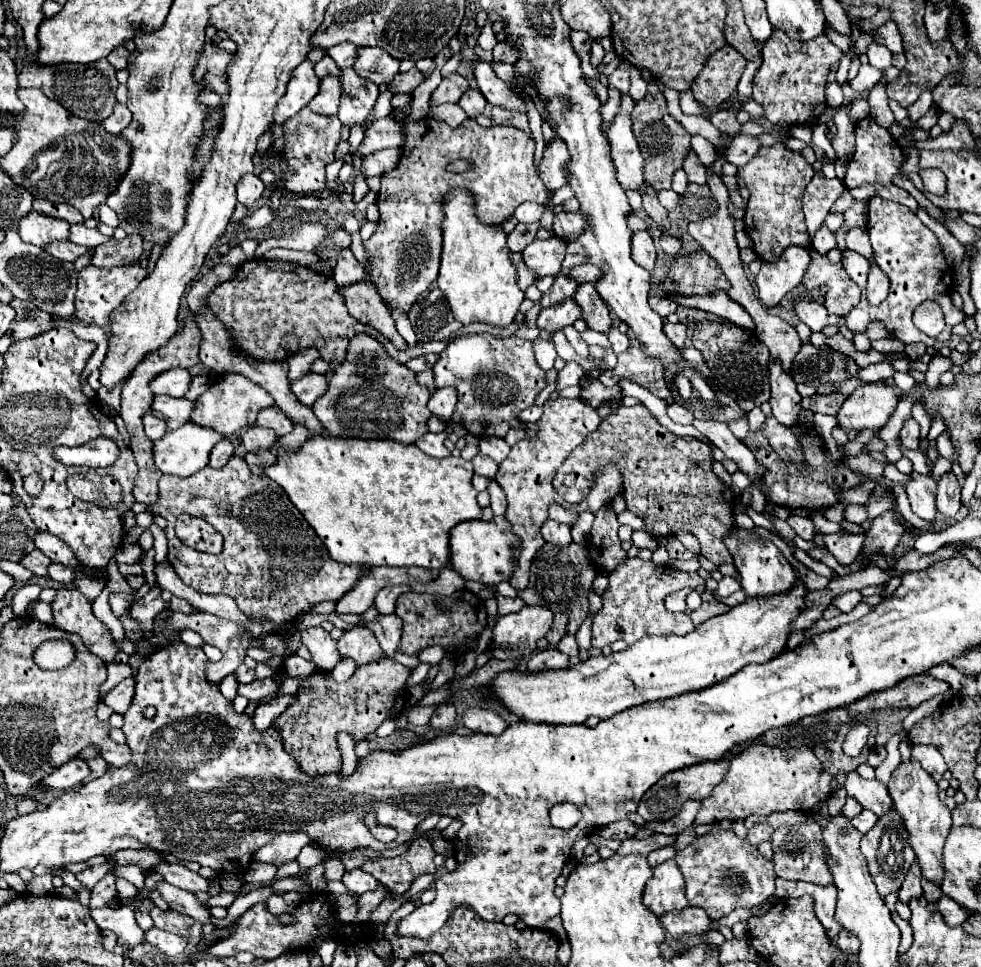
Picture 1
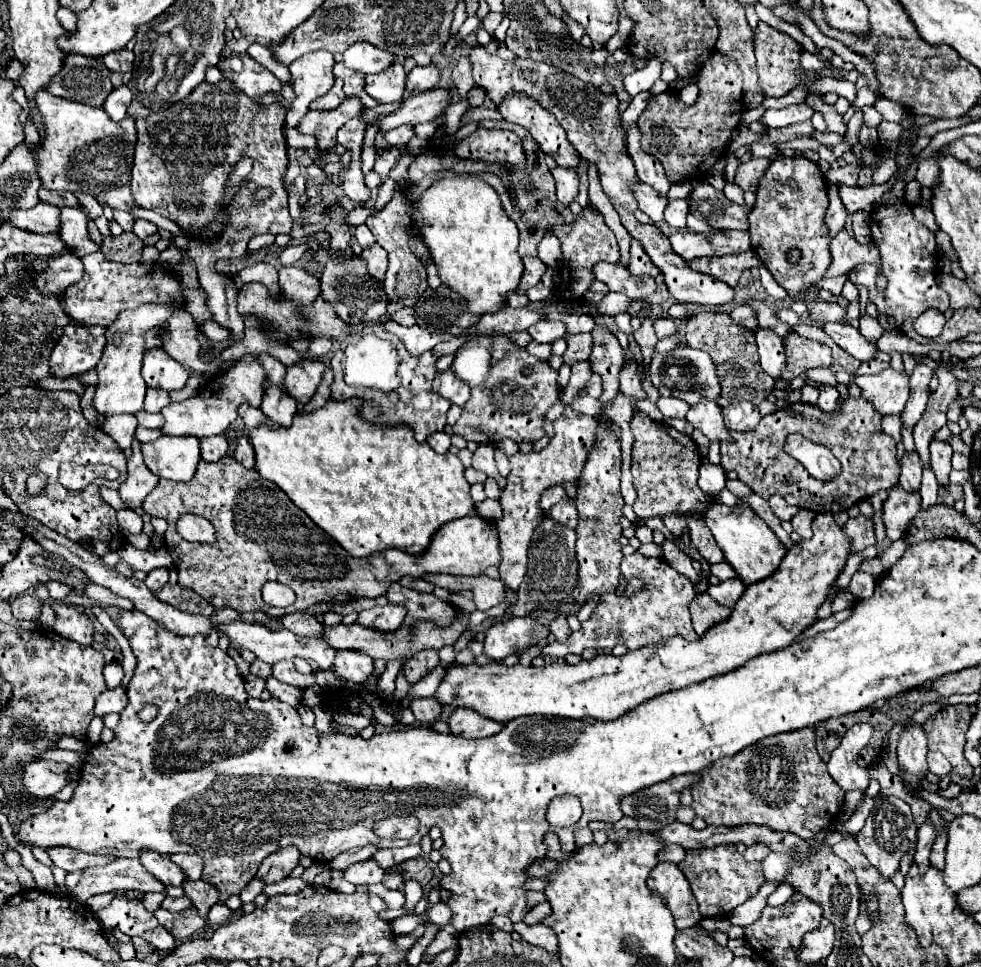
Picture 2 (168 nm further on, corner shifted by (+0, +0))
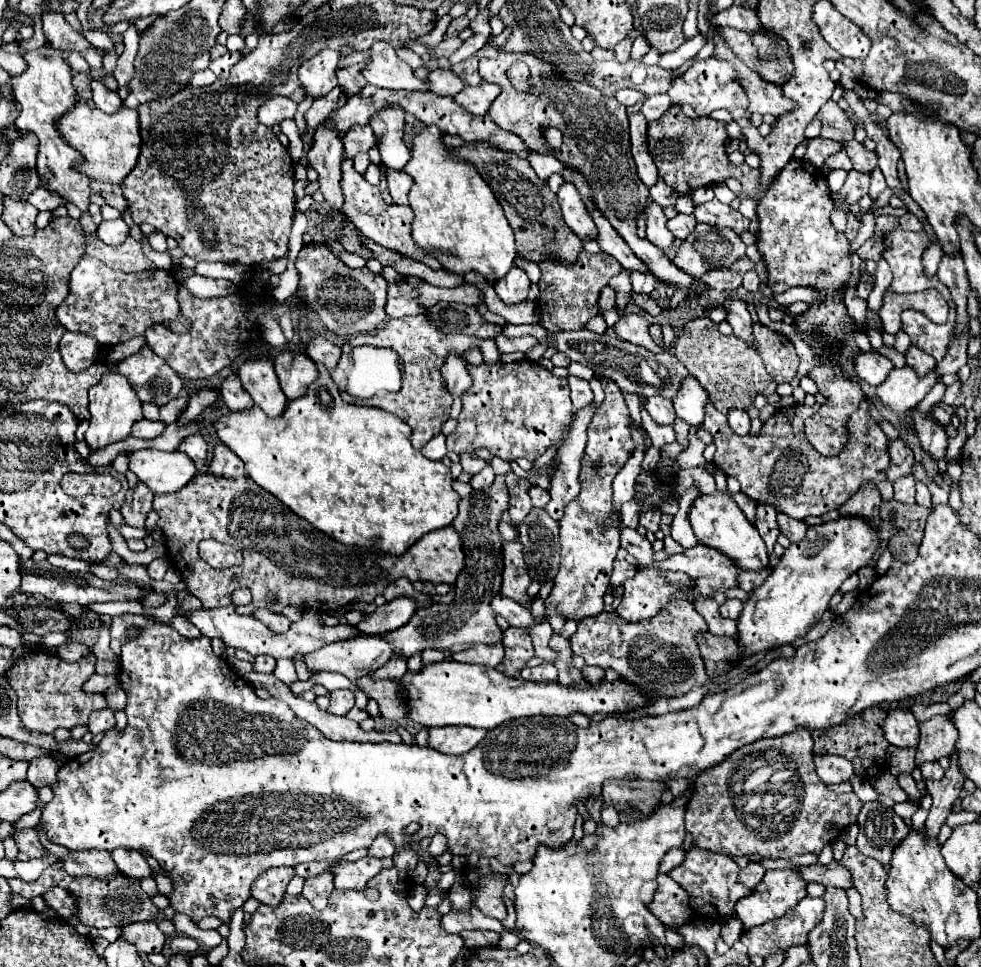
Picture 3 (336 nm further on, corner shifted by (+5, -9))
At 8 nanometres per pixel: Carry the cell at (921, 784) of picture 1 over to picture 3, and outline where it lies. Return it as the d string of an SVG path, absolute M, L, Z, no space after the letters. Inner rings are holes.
M895 708L889 710L885 718L885 738L897 748L917 748L919 744L919 726L911 710Z

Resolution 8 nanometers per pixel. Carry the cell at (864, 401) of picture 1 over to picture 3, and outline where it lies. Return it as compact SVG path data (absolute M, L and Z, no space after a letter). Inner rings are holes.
M909 366L901 370L893 368L891 376L887 376L887 380L877 386L877 398L891 412L907 412L923 400L935 382L935 372L929 372L925 378L917 378Z

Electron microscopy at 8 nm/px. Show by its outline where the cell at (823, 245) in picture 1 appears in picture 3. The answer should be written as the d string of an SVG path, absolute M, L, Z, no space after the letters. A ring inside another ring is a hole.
M851 170L843 188L837 192L837 200L835 200L835 208L841 212L849 212L853 204L857 204L861 200L863 194L869 192L869 174L861 174L857 170Z

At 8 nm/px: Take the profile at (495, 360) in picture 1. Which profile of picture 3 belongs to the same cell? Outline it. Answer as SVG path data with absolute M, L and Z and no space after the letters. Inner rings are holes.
M521 360L521 362L497 362L497 364L479 364L479 366L469 366L473 384L463 396L463 410L457 418L457 428L455 432L447 438L447 450L449 452L469 452L475 448L487 448L491 454L501 456L503 460L517 460L519 456L527 460L535 460L545 450L561 438L561 428L571 422L573 416L573 406L569 400L569 386L567 378L557 378L549 370L541 368L533 360Z

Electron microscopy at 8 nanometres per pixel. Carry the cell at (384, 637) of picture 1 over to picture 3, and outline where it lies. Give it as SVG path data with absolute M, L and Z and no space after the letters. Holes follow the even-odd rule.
M397 598L379 606L373 614L367 614L357 624L357 628L361 632L375 632L375 634L393 632L403 624L407 624L413 612L415 612L415 602L411 598Z

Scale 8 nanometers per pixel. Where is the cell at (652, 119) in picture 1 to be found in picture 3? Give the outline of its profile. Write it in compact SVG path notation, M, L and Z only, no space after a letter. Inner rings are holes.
M671 106L665 110L665 114L659 120L653 120L647 126L647 142L649 142L649 154L659 170L659 176L677 192L677 194L691 194L701 186L711 186L715 182L725 182L729 178L735 178L743 190L739 200L755 198L763 184L759 180L759 170L749 168L747 164L731 166L725 152L727 142L727 128L725 122L713 120L713 118L687 118L679 106Z

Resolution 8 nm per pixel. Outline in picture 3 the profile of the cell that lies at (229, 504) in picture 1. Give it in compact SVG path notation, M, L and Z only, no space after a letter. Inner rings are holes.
M199 472L179 492L155 496L153 510L159 514L157 526L165 534L167 562L181 574L187 592L197 596L205 610L229 606L229 588L247 586L253 594L253 602L235 608L235 612L245 616L253 616L255 608L265 608L265 592L275 592L279 596L279 604L271 608L273 612L281 612L285 606L331 612L351 602L373 602L391 580L403 576L411 582L455 584L465 568L463 540L453 526L429 532L403 556L345 546L293 514L281 500L257 486L249 476L225 478ZM201 540L217 540L239 548L243 552L243 564L215 570L205 562L197 562L197 546Z

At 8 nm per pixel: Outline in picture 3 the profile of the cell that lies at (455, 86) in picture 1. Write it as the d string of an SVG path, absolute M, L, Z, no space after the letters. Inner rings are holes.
M355 126L343 136L343 148L347 158L355 158L359 152L369 152L371 148L377 148L379 140L375 142L375 134L371 132L371 126Z

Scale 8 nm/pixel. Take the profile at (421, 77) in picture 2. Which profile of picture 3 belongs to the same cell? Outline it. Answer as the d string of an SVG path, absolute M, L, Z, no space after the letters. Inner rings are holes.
M437 68L437 70L431 70L429 72L429 78L427 78L427 84L431 84L429 92L435 92L439 96L455 96L457 92L463 90L463 82L451 72L451 68Z

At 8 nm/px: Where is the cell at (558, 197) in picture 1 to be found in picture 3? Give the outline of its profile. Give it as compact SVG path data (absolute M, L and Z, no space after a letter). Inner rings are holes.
M657 94L657 96L651 96L643 102L641 106L641 114L647 118L647 120L657 120L667 108L671 106L671 100L667 94Z

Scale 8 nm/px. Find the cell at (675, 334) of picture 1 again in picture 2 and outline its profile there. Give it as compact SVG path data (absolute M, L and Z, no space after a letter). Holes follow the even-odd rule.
M662 317L662 319L654 319L654 329L656 329L658 339L662 339L662 337L670 337L672 333L676 333L676 325L674 325L674 321L672 321L672 319L666 319L666 317Z

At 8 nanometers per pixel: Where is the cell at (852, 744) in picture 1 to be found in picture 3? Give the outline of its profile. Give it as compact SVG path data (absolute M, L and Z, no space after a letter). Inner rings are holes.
M815 756L815 770L825 784L849 782L853 776L853 764L843 756Z

